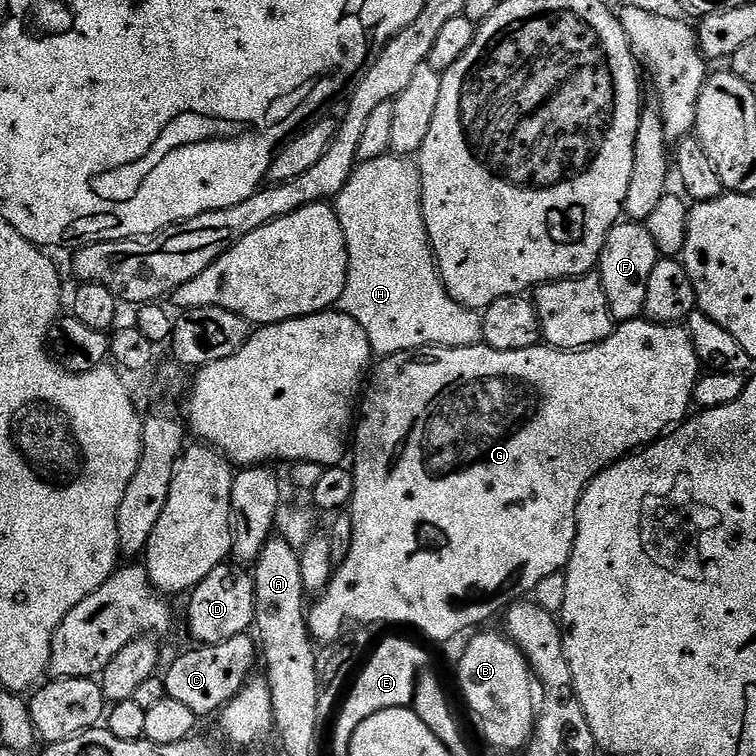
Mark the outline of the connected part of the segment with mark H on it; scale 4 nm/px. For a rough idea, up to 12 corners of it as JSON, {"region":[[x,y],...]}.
{"region":[[357,163],[334,207],[338,308],[377,357],[473,348],[440,280],[420,165]]}

